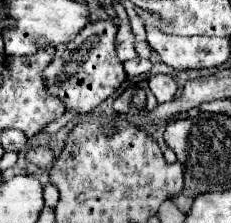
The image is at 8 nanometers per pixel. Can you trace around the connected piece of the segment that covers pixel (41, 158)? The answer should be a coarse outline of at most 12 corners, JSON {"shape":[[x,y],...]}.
{"shape":[[47,146],[27,150],[27,162],[49,168],[53,152]]}

